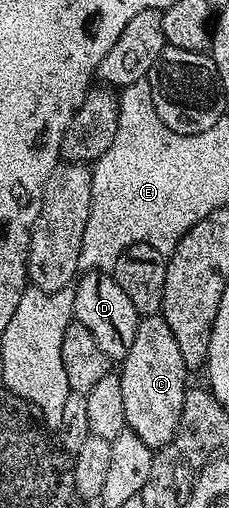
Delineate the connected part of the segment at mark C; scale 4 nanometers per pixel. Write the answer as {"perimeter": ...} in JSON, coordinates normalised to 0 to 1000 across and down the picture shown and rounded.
{"perimeter":[[[703,618],[624,622],[607,628],[594,667],[576,673],[576,689],[524,711],[524,738],[541,760],[541,823],[563,848],[611,862],[651,882],[707,882],[777,850],[786,815],[803,807],[803,783],[821,762],[821,734],[803,720],[803,705],[786,705],[786,681],[769,681],[769,665],[734,634],[716,634]]]}

